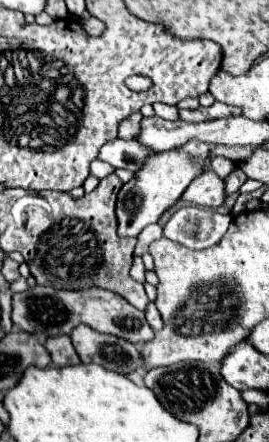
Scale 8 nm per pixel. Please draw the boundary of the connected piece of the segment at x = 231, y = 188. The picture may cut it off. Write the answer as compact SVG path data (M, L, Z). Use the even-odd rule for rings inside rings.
M236 168L224 182L226 182L226 194L234 194L234 192L238 192L238 188L246 182L248 178L246 178L246 174L240 170L240 168Z

